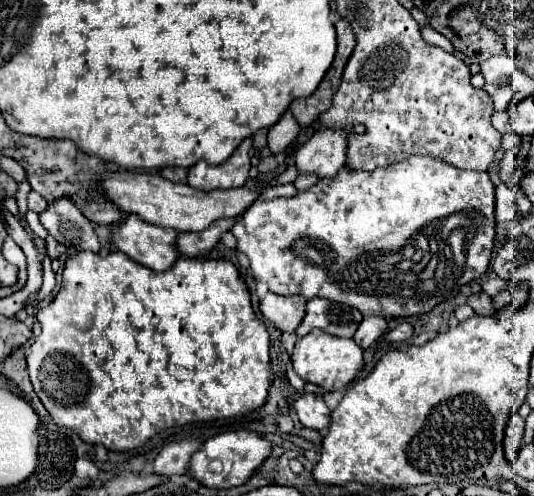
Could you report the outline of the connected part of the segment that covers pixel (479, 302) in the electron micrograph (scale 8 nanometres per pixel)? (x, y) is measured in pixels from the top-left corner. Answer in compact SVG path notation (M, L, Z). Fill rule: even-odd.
M478 293L478 295L470 295L468 297L468 305L478 313L478 315L490 315L490 313L496 313L496 309L492 307L492 299L484 293Z

